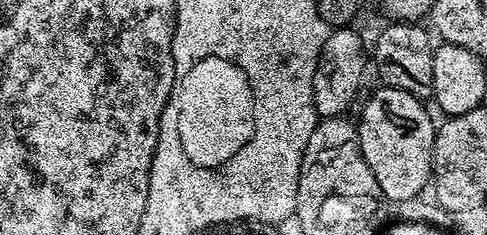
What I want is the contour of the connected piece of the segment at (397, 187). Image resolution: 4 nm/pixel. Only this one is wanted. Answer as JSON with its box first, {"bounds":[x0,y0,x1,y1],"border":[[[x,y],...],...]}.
{"bounds":[357,86,436,204],"border":[[[383,86],[379,91],[372,93],[365,104],[361,117],[357,122],[359,131],[359,147],[363,158],[369,164],[373,176],[379,185],[379,193],[384,199],[391,202],[405,204],[410,198],[420,197],[423,189],[428,189],[432,181],[431,153],[435,147],[436,123],[431,123],[431,114],[426,110],[424,103],[414,98],[409,92],[401,92],[392,86]]]}

